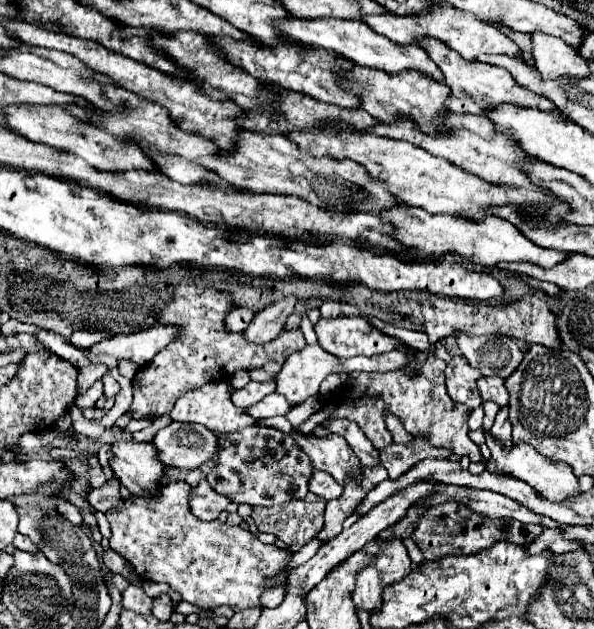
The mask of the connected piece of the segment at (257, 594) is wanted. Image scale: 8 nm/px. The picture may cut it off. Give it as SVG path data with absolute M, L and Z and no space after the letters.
M175 481L161 485L159 493L155 495L156 498L137 497L133 499L133 503L123 503L121 507L107 511L105 517L113 533L113 537L109 539L111 549L119 553L123 559L127 559L141 579L163 581L171 585L171 589L179 593L185 601L201 609L213 609L219 605L227 605L233 611L261 607L261 595L267 589L277 587L277 585L267 587L265 581L283 573L295 553L281 549L277 545L265 545L255 535L251 535L241 527L227 527L221 525L219 521L201 521L189 509L189 495L191 485L187 485L185 481Z

